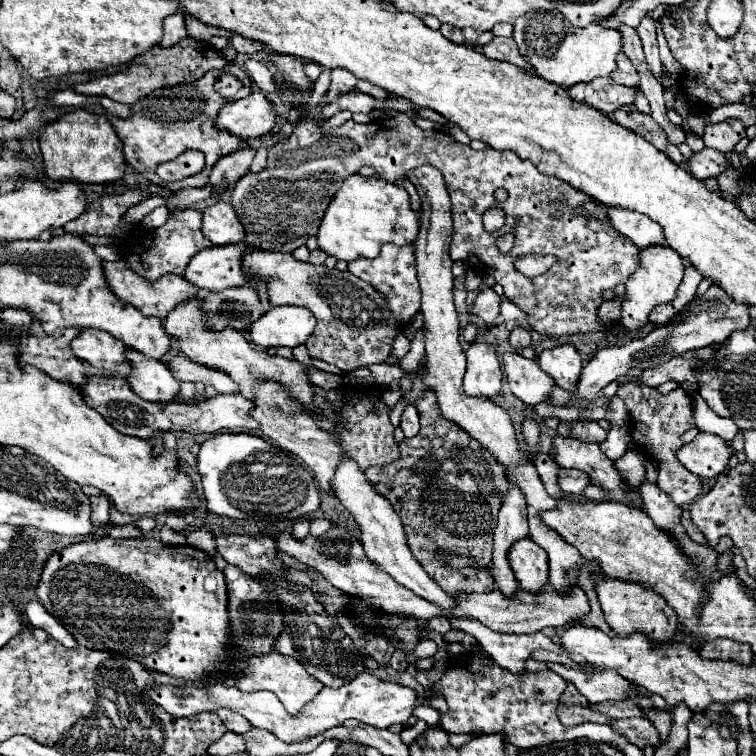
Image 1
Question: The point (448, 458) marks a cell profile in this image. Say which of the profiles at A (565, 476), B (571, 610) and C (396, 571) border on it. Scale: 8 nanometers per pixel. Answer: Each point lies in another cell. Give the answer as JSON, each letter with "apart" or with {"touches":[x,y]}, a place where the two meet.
{"A":"apart","B":{"touches":[474,593]},"C":{"touches":[406,536]}}

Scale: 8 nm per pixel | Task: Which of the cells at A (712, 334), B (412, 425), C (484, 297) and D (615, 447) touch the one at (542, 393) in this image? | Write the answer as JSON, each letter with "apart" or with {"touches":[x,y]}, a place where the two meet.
{"A":{"touches":[551,392]},"B":"apart","C":"apart","D":"apart"}

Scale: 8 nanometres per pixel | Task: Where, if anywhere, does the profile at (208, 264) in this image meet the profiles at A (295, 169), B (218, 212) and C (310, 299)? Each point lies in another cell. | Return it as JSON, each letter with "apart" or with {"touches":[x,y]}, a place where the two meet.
{"A":{"touches":[250,244]},"B":{"touches":[229,244]},"C":{"touches":[243,266]}}

